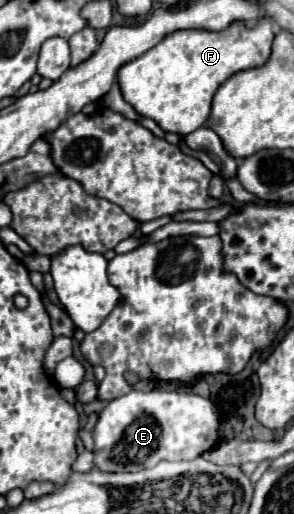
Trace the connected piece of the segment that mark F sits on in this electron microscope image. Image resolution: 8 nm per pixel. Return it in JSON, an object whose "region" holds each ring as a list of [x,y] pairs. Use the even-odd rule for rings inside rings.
{"region":[[[268,17],[260,19],[254,29],[234,23],[222,33],[200,29],[174,31],[150,51],[120,67],[116,75],[120,93],[138,115],[154,119],[164,131],[192,133],[208,121],[212,97],[230,75],[268,61],[272,39],[274,27]]]}

